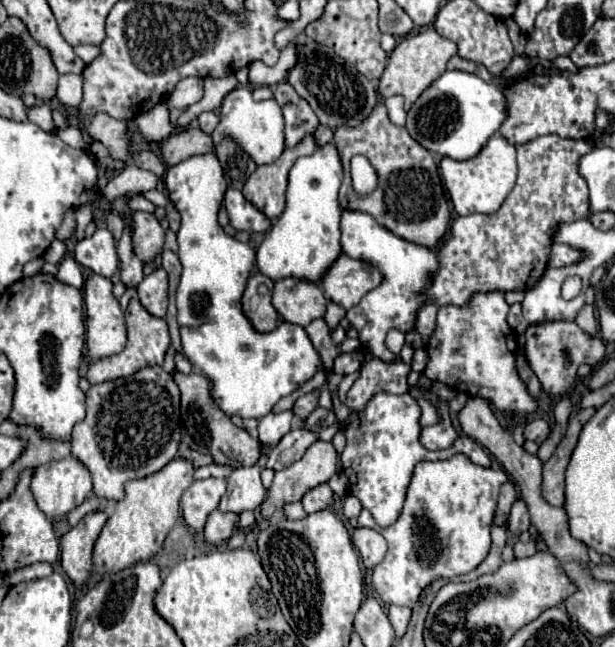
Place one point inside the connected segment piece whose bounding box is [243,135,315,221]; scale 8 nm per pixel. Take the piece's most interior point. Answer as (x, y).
(266, 188)

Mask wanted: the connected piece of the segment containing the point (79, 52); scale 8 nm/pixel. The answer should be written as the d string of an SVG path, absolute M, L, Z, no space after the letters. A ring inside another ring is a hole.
M77 45L77 47L73 47L73 51L75 51L75 55L81 57L83 63L87 63L87 65L101 55L101 49L99 49L97 45Z

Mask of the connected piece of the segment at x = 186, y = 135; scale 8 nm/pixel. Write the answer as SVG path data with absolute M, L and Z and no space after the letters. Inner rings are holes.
M187 127L161 141L161 155L165 165L175 165L179 161L185 161L191 155L209 153L213 149L215 147L211 135L207 135L199 127Z

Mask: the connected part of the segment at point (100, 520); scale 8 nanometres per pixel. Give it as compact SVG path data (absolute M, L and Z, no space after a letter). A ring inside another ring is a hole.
M87 513L71 531L61 537L61 567L75 585L83 585L93 567L91 551L107 521L107 513Z

